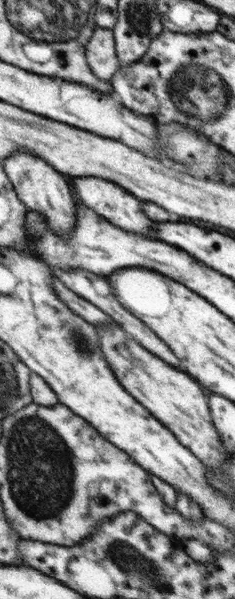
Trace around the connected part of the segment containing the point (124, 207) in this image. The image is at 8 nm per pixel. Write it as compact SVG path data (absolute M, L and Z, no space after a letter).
M78 176L72 180L76 195L83 205L93 209L103 219L124 231L150 239L155 232L155 223L142 211L141 202L122 186L103 177Z

